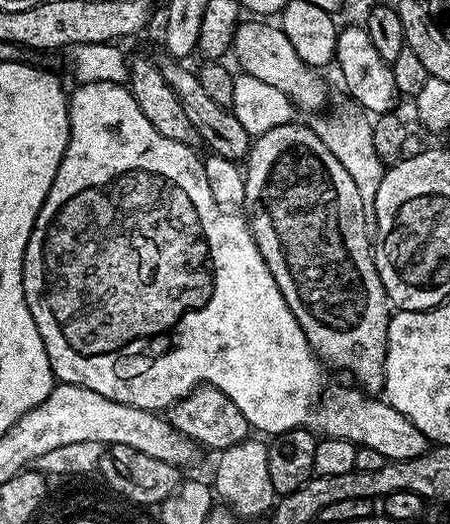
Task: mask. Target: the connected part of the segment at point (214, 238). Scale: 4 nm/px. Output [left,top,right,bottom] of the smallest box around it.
[23,81,429,460]

